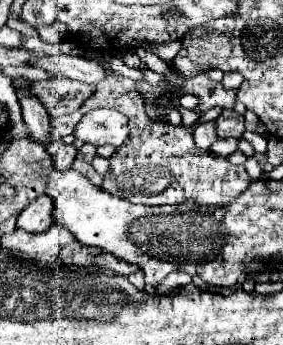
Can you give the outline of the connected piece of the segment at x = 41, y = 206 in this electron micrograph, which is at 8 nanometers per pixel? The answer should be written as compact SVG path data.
M37 197L35 201L31 201L31 205L27 205L27 209L23 209L23 213L19 213L17 227L29 233L41 233L53 223L53 211L55 203L51 201L51 197Z

